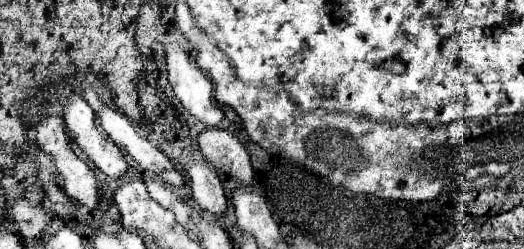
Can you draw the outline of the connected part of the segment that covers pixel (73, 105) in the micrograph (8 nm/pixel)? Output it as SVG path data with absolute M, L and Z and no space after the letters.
M76 95L68 97L64 103L64 123L78 143L78 147L94 161L94 165L112 179L126 173L128 165L116 143L112 143L96 125L96 117L88 103Z

